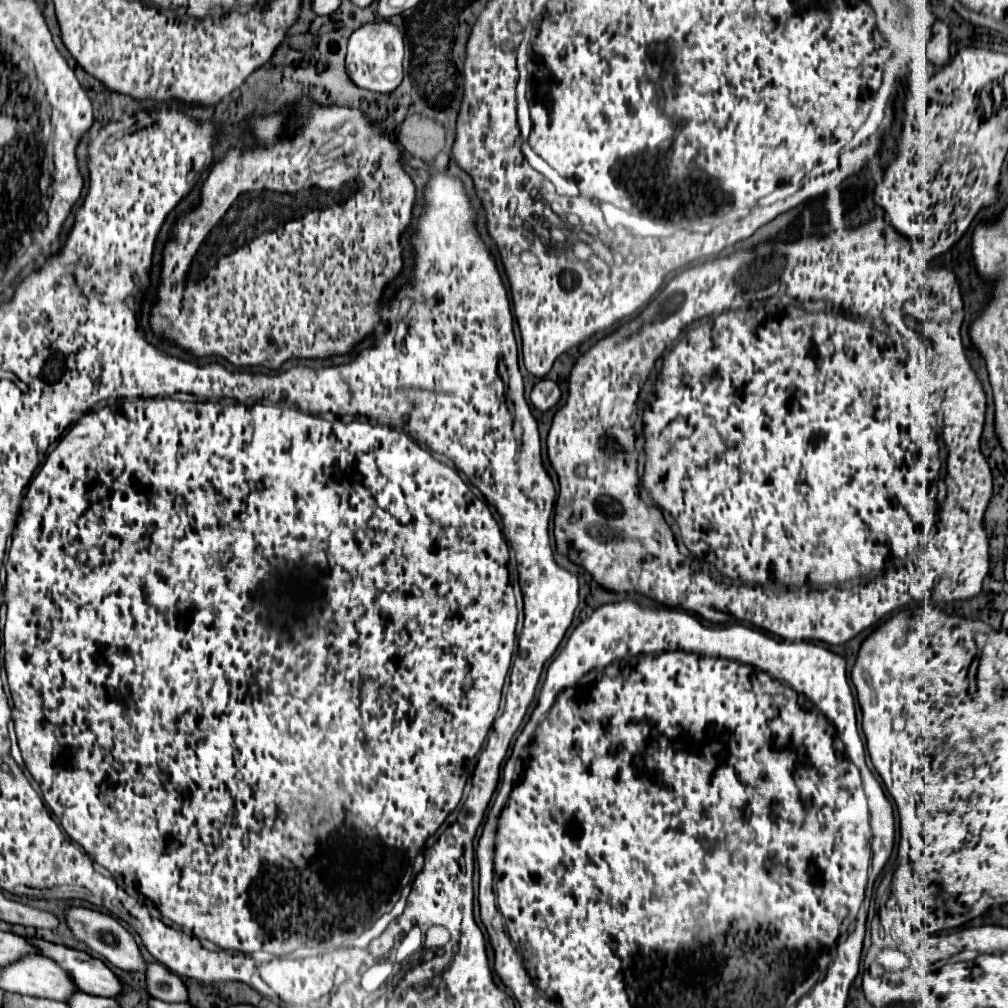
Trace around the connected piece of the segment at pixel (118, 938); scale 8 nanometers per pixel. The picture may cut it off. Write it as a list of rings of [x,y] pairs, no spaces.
[[[69,908],[67,924],[69,924],[71,932],[75,934],[75,938],[81,940],[83,944],[87,944],[99,958],[105,958],[109,964],[113,964],[121,970],[141,972],[141,974],[147,972],[147,962],[143,960],[143,954],[141,954],[133,934],[129,930],[125,930],[115,916],[99,912],[99,910],[89,910],[89,908]]]

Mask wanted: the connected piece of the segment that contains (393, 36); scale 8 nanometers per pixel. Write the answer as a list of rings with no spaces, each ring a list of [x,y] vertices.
[[[369,22],[357,28],[347,46],[347,74],[349,78],[365,90],[371,92],[393,92],[403,80],[403,32],[387,22]]]

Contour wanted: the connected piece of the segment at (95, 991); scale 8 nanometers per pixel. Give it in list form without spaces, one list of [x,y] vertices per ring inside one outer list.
[[[29,940],[29,942],[35,944],[43,956],[63,966],[71,974],[75,984],[81,988],[81,992],[107,998],[121,996],[123,984],[103,960],[93,958],[83,950],[73,950],[45,940]]]

